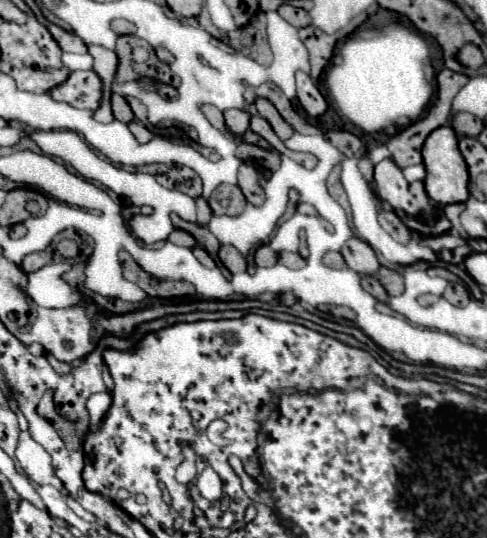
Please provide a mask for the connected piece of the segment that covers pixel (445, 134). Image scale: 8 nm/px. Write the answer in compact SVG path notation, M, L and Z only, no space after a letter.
M450 125L434 129L428 135L428 139L422 147L422 157L424 157L424 167L426 167L424 187L426 187L428 197L438 205L466 203L470 197L470 193L468 193L468 165L458 149L458 137Z

